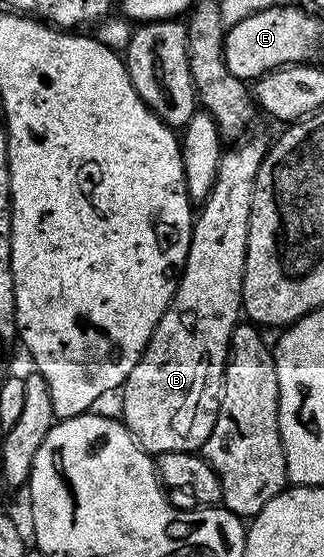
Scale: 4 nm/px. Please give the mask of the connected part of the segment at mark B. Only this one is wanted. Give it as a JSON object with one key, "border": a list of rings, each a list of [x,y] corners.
{"border":[[[252,136],[223,151],[216,182],[209,198],[201,205],[202,212],[200,208],[194,222],[188,258],[185,268],[182,269],[178,288],[166,308],[166,313],[160,318],[152,338],[147,342],[146,349],[142,351],[142,357],[138,359],[136,366],[132,366],[132,374],[128,374],[120,389],[121,419],[139,445],[151,454],[198,452],[208,434],[212,434],[218,417],[218,403],[222,400],[226,379],[226,357],[230,354],[230,335],[234,325],[239,323],[242,312],[242,279],[256,174],[268,151],[267,141]]]}

